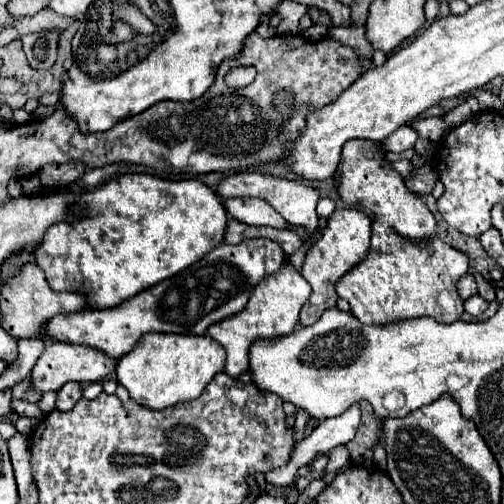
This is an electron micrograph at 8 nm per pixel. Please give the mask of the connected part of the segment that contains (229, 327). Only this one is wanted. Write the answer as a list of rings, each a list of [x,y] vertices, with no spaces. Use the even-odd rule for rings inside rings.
[[[286,262],[278,272],[274,272],[266,280],[262,280],[260,286],[254,288],[246,308],[240,314],[210,326],[208,336],[212,336],[216,342],[220,342],[228,354],[224,372],[230,378],[238,378],[242,372],[246,372],[250,368],[248,352],[256,340],[272,340],[278,336],[292,334],[298,326],[298,314],[300,314],[302,306],[306,304],[306,300],[310,298],[310,294],[312,294],[310,284],[292,268],[290,262]]]

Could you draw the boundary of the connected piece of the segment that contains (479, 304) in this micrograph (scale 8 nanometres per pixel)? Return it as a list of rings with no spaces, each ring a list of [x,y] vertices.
[[[474,294],[474,296],[470,296],[470,298],[464,302],[464,310],[466,310],[468,314],[472,314],[472,316],[484,314],[486,308],[488,308],[488,300],[484,300],[480,294]]]

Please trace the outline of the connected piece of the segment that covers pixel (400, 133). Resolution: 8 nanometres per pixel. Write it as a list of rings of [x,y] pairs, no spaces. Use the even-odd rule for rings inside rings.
[[[402,126],[394,134],[390,134],[390,138],[384,140],[384,146],[390,152],[404,152],[408,148],[414,148],[416,140],[418,140],[418,132],[412,126]]]

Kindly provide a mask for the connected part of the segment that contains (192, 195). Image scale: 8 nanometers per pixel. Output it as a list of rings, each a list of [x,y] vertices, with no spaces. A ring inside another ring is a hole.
[[[150,174],[116,176],[98,188],[84,192],[82,204],[76,204],[76,210],[82,212],[82,220],[52,224],[34,254],[36,264],[46,272],[48,284],[54,286],[54,290],[88,292],[90,308],[118,306],[142,290],[182,272],[190,264],[204,258],[212,248],[222,244],[228,222],[224,204],[202,180],[174,182]]]

